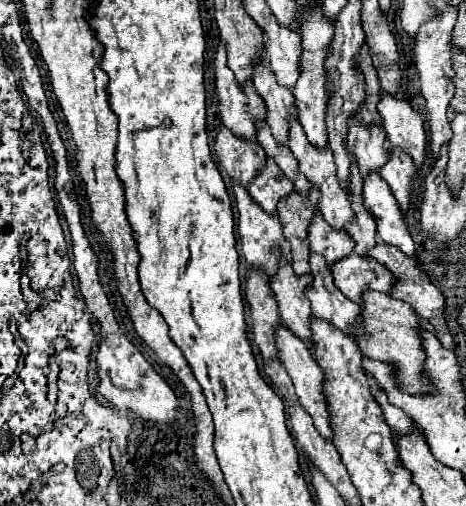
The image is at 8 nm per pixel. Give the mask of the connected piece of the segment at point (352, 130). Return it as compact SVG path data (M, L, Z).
M356 118L348 126L346 148L356 158L362 178L366 178L366 174L378 172L390 158L384 130L380 126L362 126Z

